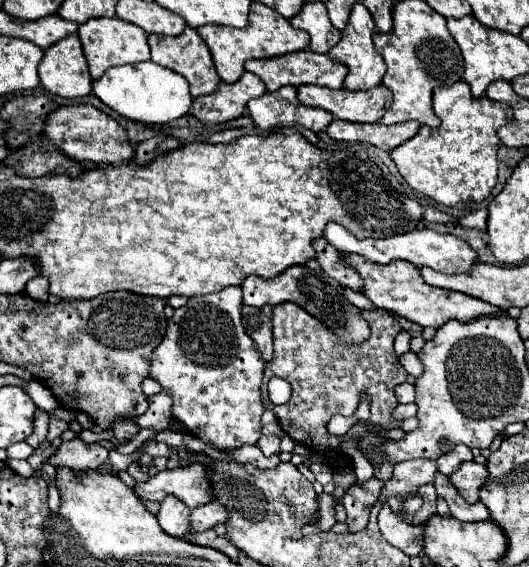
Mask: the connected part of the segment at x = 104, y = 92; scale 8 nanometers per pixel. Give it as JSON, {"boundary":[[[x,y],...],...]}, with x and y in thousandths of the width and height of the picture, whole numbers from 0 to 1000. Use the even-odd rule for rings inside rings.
{"boundary":[[[289,108],[202,122],[191,139],[176,143],[176,164],[229,206],[282,220],[304,220],[338,210],[357,199],[365,182],[353,143],[338,129],[308,122]]]}

